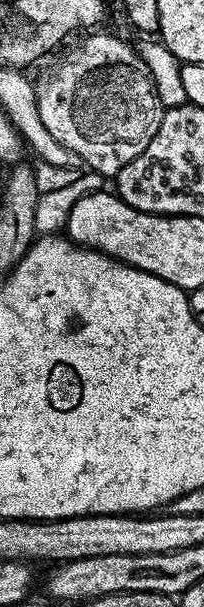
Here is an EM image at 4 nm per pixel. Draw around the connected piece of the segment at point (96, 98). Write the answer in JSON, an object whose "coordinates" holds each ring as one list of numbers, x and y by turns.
{"coordinates":[[102,33,87,34,87,39,79,47,71,49,70,55,74,59,56,64,47,73,46,80,37,84,38,107,44,127,60,145,78,154,86,167,114,177,120,169,124,169,124,165,128,165,128,161,140,157,148,141,152,141,164,108,158,101,150,71,137,50,114,35,98,34]]}

